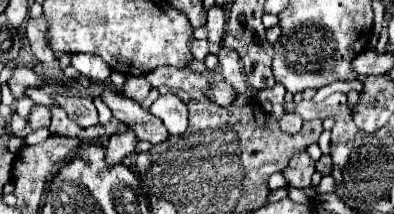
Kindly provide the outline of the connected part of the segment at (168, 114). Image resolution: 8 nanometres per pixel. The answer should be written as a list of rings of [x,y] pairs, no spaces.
[[[163,94],[159,96],[149,112],[163,120],[169,134],[183,134],[187,128],[187,106],[185,102],[175,94]]]

